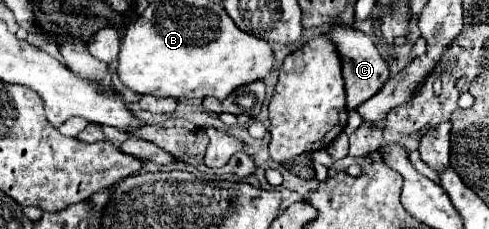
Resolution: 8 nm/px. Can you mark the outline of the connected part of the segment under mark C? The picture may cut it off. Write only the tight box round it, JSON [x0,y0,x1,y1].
[327,25,389,109]

